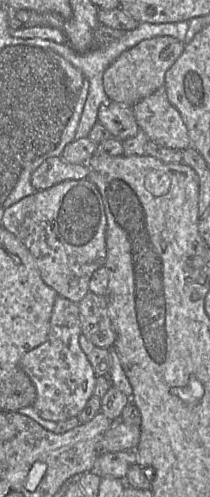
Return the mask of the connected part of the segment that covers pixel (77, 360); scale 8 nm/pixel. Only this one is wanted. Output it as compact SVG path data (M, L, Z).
M57 295L47 340L25 353L20 360L19 366L28 375L36 389L36 399L32 406L45 420L60 422L76 417L93 395L96 375L80 347L81 333L78 304Z

